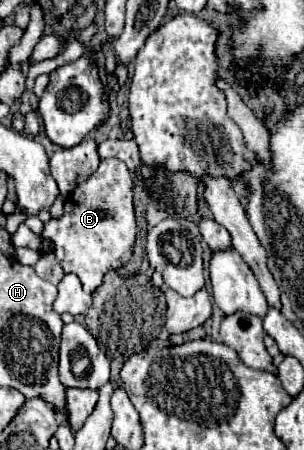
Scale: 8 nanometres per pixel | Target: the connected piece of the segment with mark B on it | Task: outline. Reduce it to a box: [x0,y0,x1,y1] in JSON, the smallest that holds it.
[42,158,136,294]

